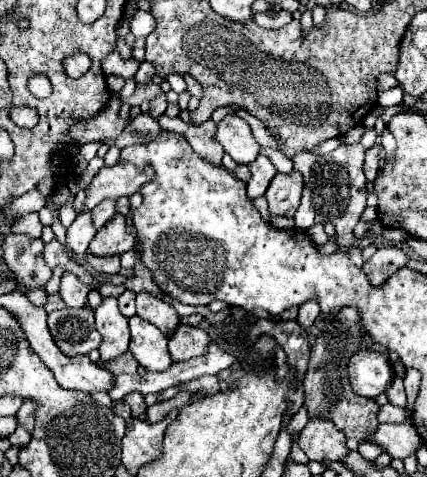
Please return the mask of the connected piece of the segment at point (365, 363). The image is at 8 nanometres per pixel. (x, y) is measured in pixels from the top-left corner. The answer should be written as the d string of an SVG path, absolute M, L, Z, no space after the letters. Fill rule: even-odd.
M360 350L350 360L350 384L358 396L376 398L386 392L394 380L394 368L390 364L388 354Z

